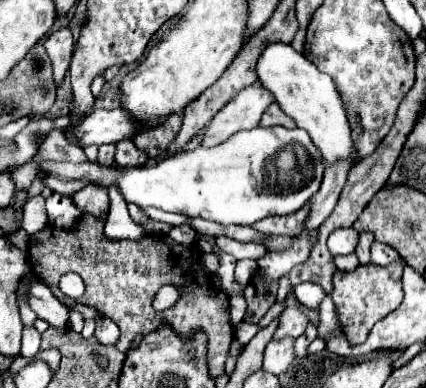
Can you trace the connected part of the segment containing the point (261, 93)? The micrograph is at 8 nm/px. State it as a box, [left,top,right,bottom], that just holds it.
[202,84,272,146]

